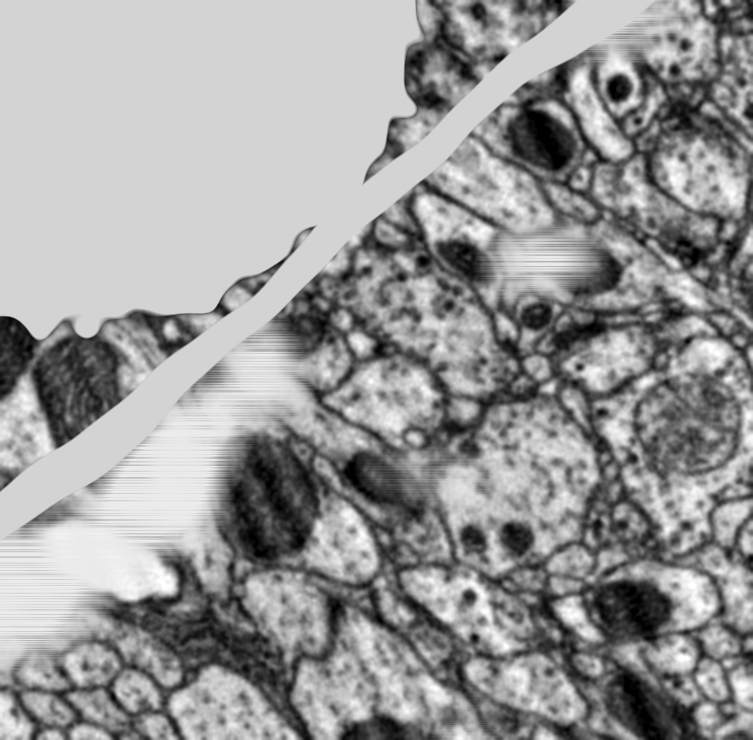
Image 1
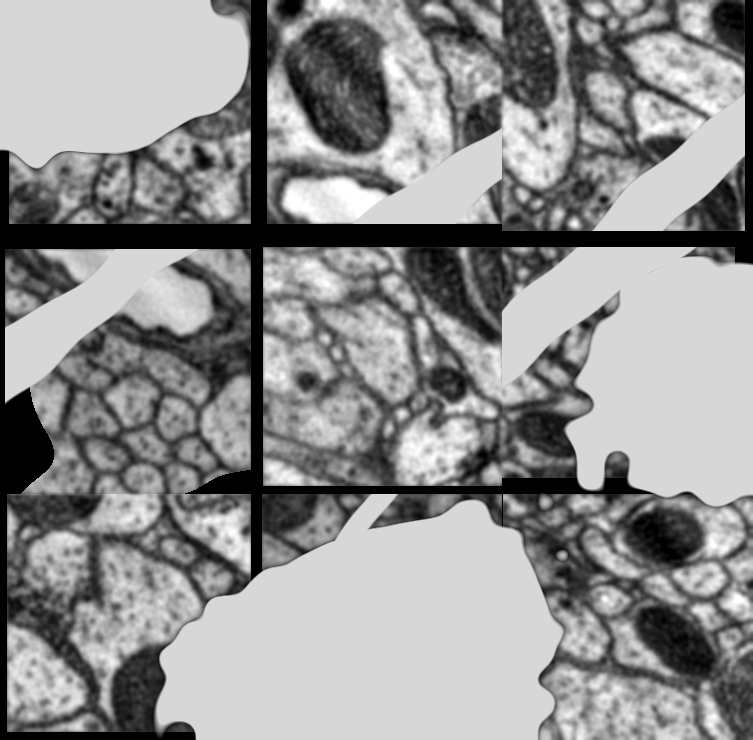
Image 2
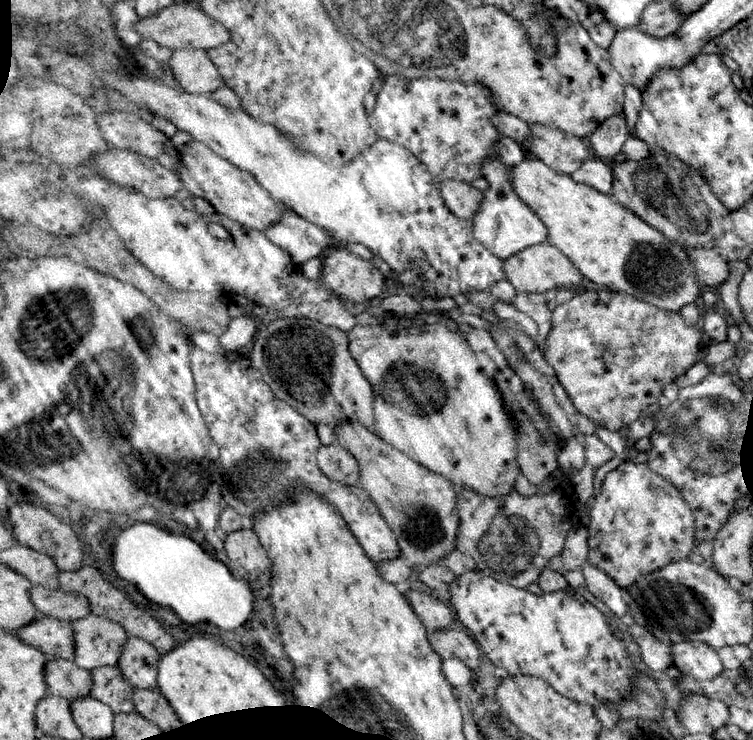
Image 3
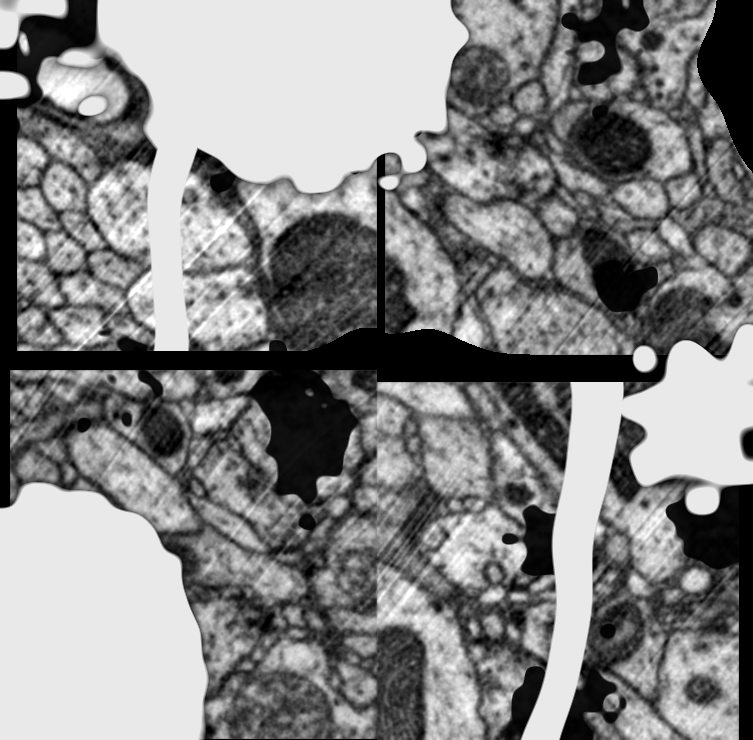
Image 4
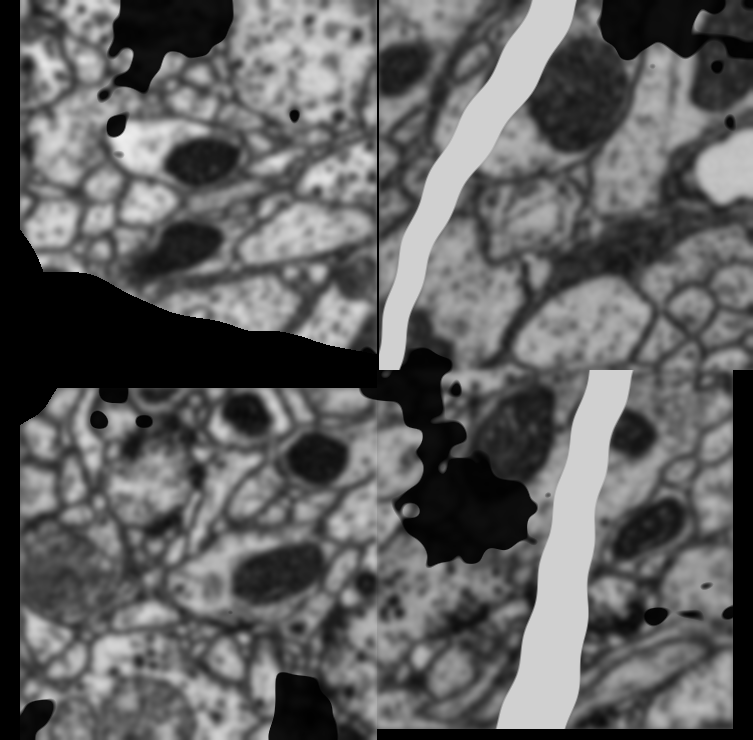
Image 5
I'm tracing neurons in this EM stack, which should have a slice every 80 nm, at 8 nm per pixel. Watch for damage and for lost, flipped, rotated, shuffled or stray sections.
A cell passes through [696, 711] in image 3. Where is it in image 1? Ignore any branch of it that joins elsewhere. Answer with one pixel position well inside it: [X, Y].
[685, 690]

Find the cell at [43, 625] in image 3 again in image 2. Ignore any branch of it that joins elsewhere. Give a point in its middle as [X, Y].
[89, 415]

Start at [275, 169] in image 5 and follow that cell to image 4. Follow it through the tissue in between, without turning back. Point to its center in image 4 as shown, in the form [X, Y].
[569, 175]

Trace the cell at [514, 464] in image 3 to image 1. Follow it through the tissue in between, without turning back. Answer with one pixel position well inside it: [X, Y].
[388, 395]

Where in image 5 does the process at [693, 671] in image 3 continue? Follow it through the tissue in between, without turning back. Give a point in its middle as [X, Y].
[143, 203]

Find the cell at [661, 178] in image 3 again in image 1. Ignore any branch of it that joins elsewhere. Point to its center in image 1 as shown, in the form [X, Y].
[627, 190]

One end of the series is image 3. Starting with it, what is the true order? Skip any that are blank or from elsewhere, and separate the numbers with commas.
3, 4, 2, 1, 5

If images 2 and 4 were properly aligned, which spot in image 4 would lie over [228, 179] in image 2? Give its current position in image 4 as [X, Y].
[669, 63]

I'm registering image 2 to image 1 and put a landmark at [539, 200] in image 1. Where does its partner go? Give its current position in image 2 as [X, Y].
[738, 86]

